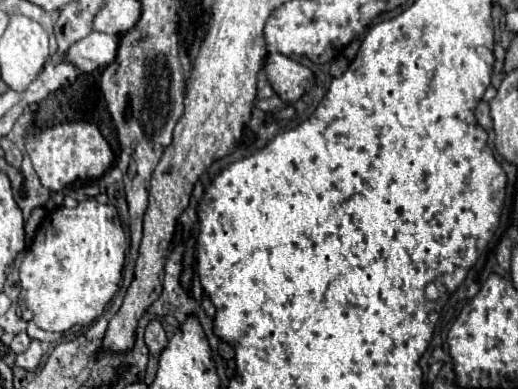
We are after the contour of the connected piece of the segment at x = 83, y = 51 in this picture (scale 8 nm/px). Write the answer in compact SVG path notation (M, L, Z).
M92 31L84 39L70 45L62 61L74 63L80 71L94 71L114 61L114 49L118 49L118 37Z

